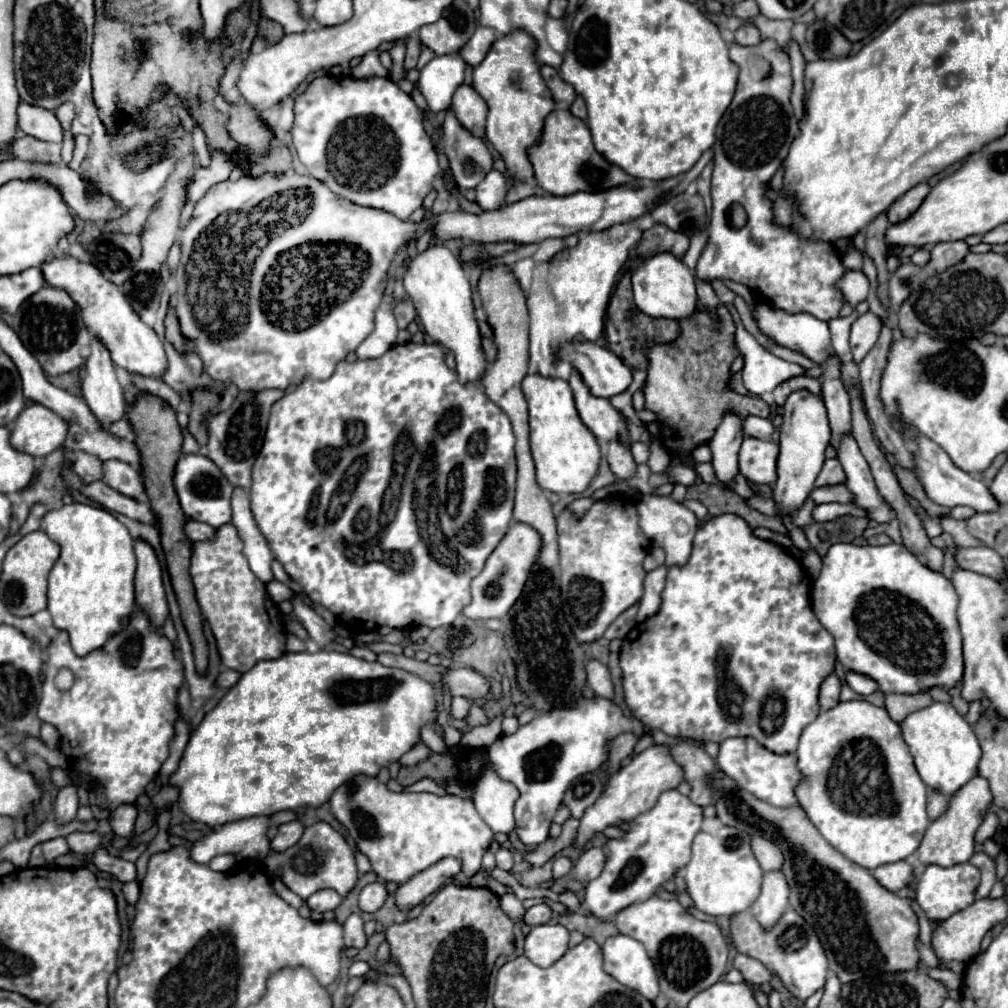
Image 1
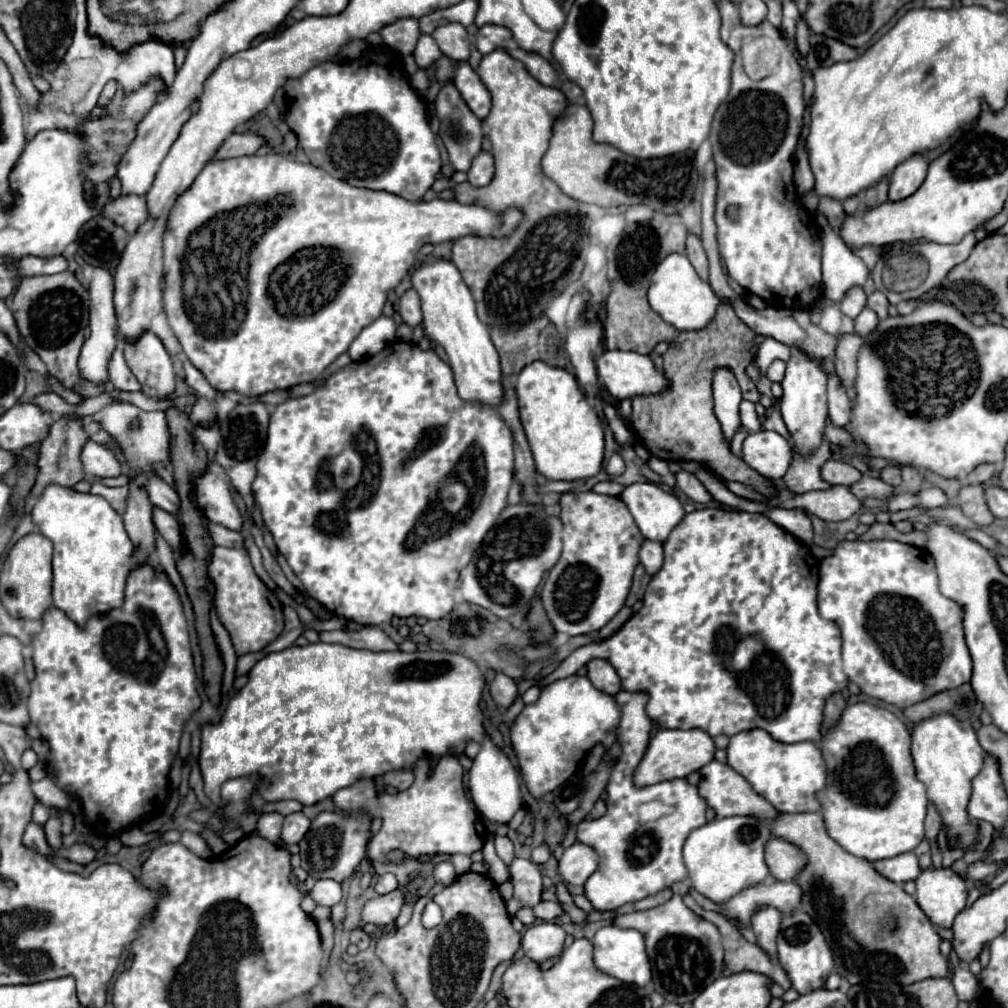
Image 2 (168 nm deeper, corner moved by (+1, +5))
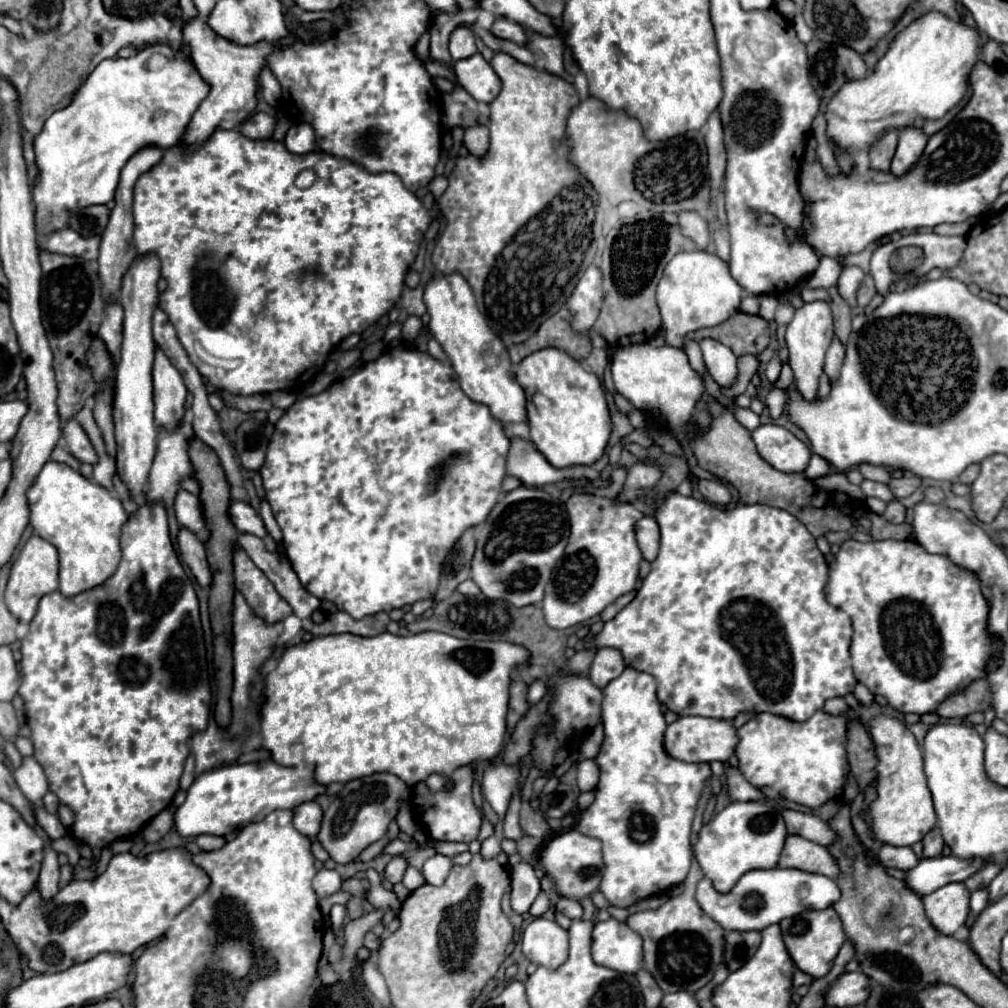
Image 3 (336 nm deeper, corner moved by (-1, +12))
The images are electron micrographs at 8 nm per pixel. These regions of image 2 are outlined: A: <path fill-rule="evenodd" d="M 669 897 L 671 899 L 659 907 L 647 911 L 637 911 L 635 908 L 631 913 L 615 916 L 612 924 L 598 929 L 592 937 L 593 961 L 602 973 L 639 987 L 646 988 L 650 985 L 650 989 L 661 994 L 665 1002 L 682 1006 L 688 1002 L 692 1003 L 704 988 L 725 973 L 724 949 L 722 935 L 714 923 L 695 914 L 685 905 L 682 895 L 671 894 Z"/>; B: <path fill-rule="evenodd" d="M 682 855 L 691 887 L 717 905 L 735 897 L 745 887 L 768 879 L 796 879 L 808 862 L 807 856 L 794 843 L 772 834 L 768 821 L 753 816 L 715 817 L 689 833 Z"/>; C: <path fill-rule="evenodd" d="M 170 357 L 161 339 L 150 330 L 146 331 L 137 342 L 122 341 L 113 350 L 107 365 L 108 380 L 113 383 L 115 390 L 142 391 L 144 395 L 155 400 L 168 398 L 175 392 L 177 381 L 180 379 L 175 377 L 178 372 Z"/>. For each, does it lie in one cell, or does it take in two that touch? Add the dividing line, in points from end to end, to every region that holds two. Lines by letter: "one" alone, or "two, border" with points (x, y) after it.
A: two, border (612, 924), (635, 929), (643, 937), (650, 964), (650, 985)
B: two, border (773, 835), (764, 844), (764, 860), (771, 878)
C: two, border (121, 344), (126, 364), (140, 385), (141, 390)

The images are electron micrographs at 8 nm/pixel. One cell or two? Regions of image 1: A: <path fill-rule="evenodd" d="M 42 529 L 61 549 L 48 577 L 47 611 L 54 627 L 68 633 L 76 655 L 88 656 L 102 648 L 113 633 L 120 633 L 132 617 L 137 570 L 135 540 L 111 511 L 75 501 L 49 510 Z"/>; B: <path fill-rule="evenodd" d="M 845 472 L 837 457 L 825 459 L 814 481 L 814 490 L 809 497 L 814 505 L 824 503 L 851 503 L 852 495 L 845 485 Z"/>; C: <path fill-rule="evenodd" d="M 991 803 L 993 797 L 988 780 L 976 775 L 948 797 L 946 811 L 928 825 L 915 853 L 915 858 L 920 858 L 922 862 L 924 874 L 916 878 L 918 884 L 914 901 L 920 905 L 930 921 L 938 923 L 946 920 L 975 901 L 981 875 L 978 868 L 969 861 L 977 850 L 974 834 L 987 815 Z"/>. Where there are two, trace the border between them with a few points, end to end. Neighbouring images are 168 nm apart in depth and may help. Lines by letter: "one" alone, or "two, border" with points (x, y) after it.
A: one
B: two, border (844, 483), (829, 484), (815, 487)
C: two, border (968, 861), (947, 866), (929, 864), (924, 867)

